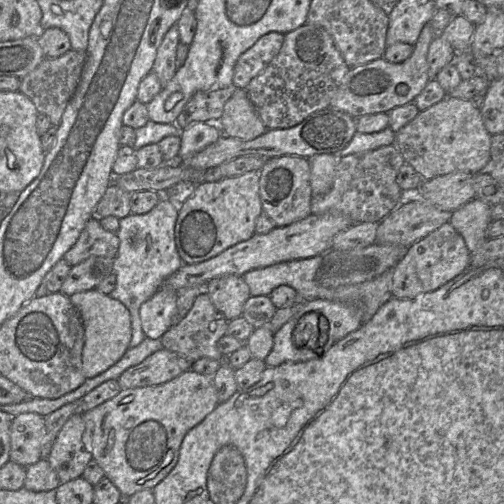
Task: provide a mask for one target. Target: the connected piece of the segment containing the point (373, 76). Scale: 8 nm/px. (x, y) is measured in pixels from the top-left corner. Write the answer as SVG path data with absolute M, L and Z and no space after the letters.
M427 23L413 45L413 53L405 61L392 63L381 57L367 64L350 68L334 94L330 107L358 118L366 114L388 113L395 107L414 102L431 79L427 54L429 45L436 35L430 23Z

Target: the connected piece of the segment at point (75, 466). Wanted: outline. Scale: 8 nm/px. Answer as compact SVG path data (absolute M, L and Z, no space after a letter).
M77 412L66 421L53 443L47 459L61 483L82 477L93 458L83 442L84 431L83 413Z

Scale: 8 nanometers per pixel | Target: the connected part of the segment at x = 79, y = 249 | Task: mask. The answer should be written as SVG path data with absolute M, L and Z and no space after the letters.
M91 218L77 242L64 254L63 258L71 266L75 266L93 256L115 258L118 248L117 234L104 229L98 220Z

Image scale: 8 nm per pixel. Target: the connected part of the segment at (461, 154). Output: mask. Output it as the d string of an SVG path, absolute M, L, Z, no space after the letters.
M447 95L438 103L420 111L414 119L397 131L394 145L405 163L411 165L426 181L454 172L480 173L487 170L491 164L491 136L485 128L480 109L470 100Z

